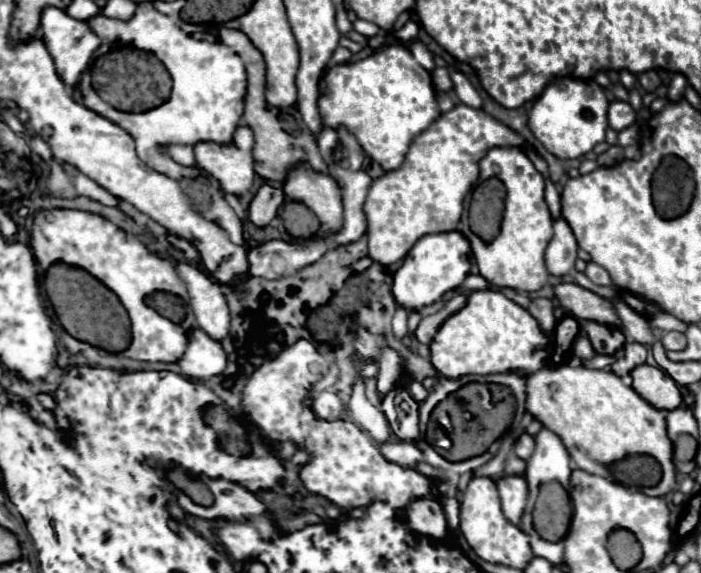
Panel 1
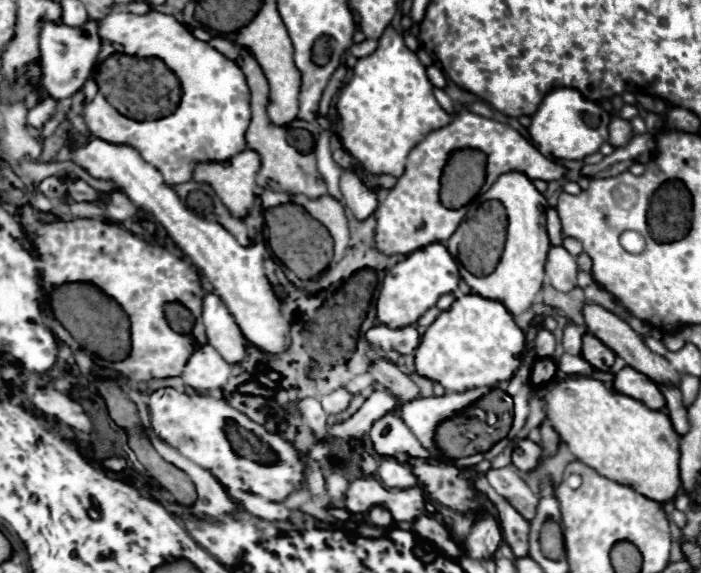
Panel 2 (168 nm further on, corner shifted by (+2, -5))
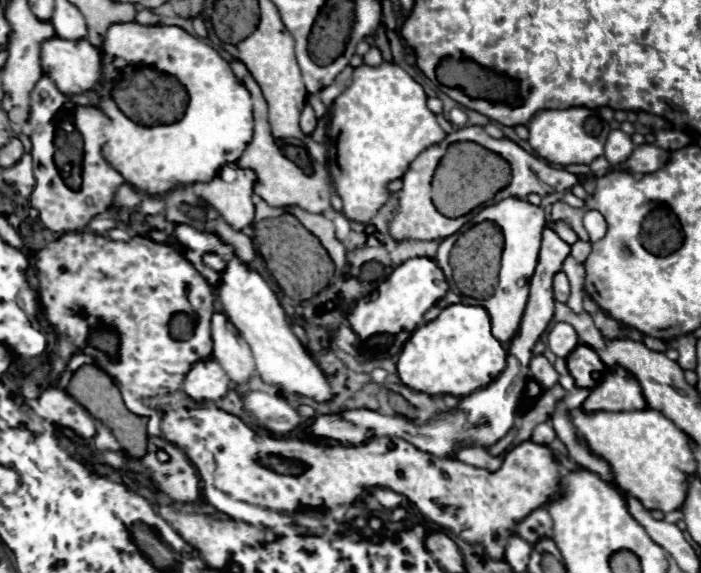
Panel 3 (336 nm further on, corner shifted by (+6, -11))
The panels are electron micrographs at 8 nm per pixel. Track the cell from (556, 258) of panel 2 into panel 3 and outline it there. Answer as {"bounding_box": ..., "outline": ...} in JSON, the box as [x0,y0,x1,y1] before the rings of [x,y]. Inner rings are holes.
{"bounding_box":[554,272,570,302],"outline":[[[558,272],[554,276],[554,298],[558,302],[566,302],[570,296],[570,284],[568,284],[568,278],[564,272]]]}

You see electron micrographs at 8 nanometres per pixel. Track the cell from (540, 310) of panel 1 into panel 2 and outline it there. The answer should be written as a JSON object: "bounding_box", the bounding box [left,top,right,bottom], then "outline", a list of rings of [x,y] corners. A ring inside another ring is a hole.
{"bounding_box":[534,324,556,358],"outline":[[[542,324],[536,328],[536,338],[534,338],[534,354],[538,358],[546,358],[546,356],[554,356],[554,348],[556,348],[556,340],[552,336],[552,332],[548,332]]]}

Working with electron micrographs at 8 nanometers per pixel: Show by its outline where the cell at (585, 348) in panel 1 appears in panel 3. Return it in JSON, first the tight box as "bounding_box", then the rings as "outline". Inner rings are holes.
{"bounding_box":[548,322,578,358],"outline":[[[558,322],[552,326],[552,330],[548,332],[548,348],[560,356],[566,358],[574,348],[578,346],[578,334],[576,330],[566,324],[566,322]]]}

